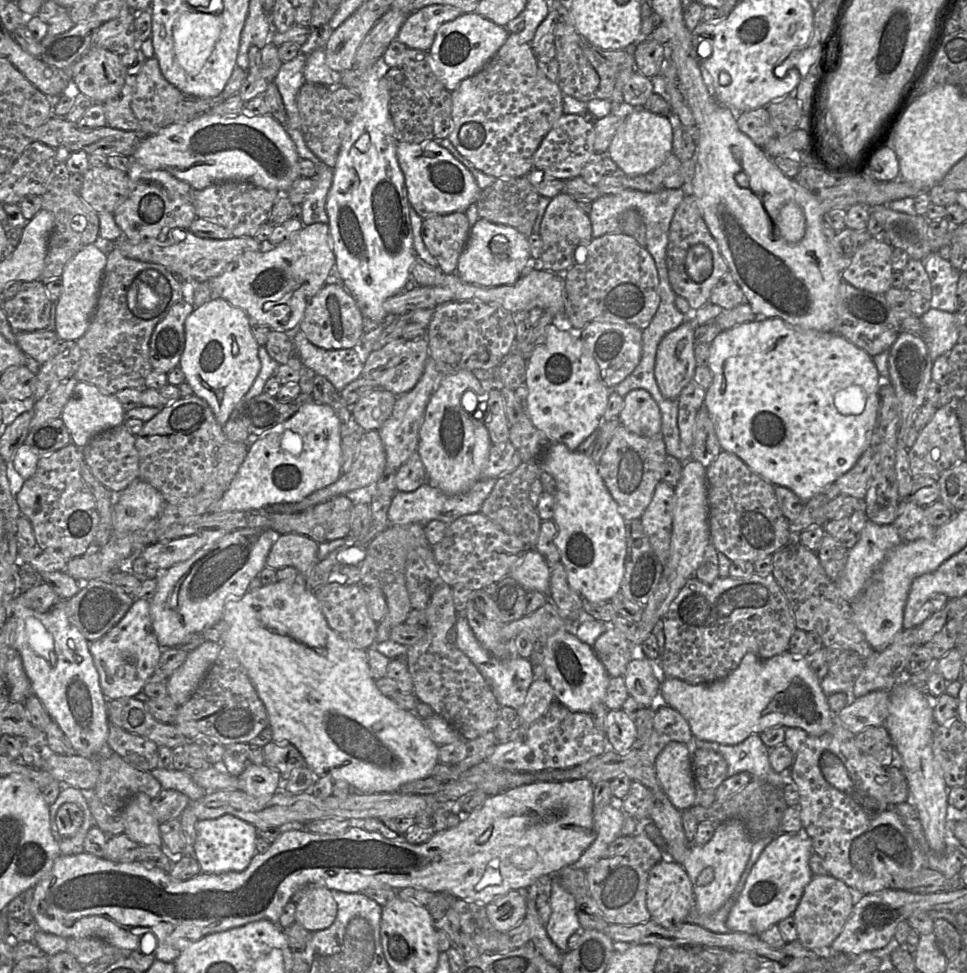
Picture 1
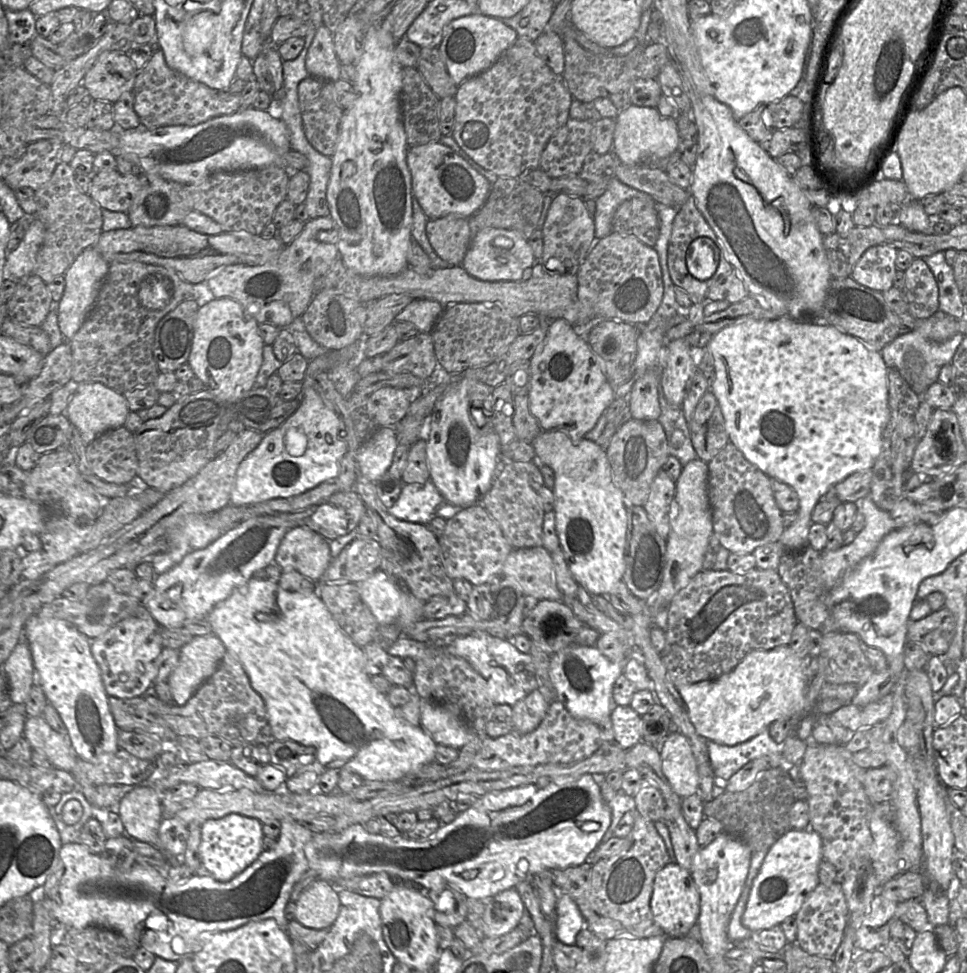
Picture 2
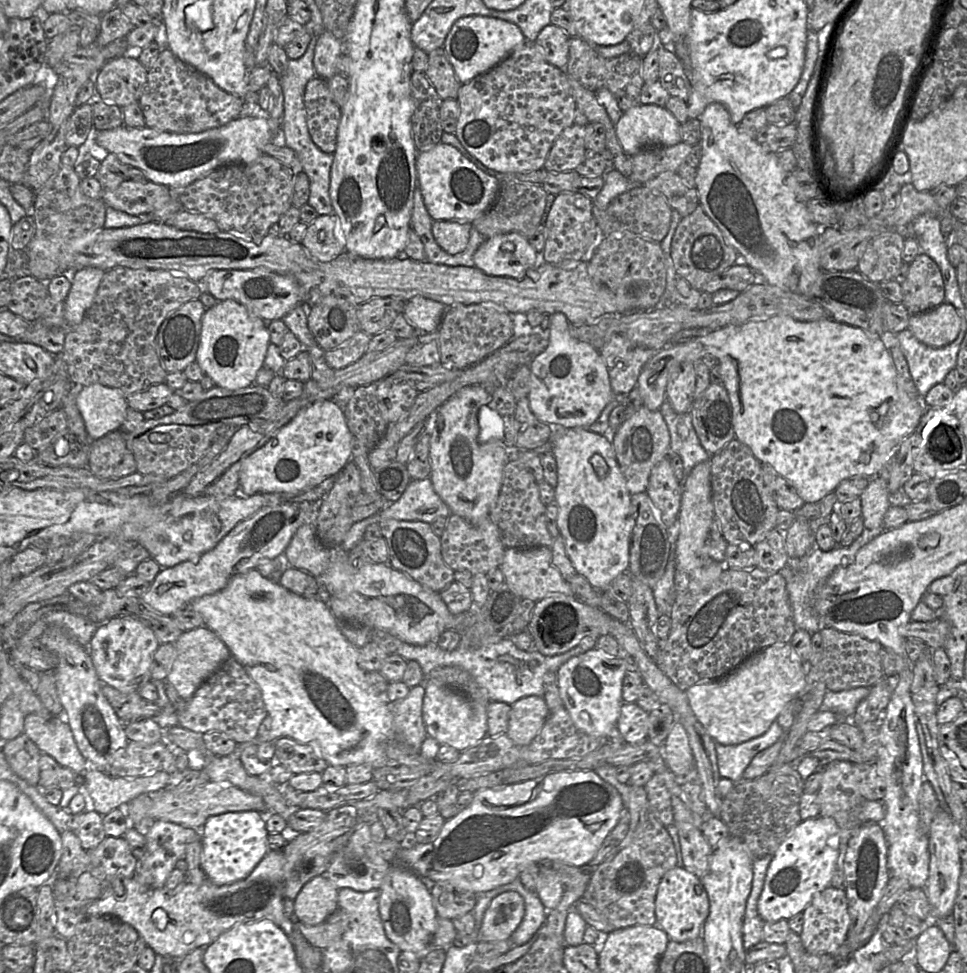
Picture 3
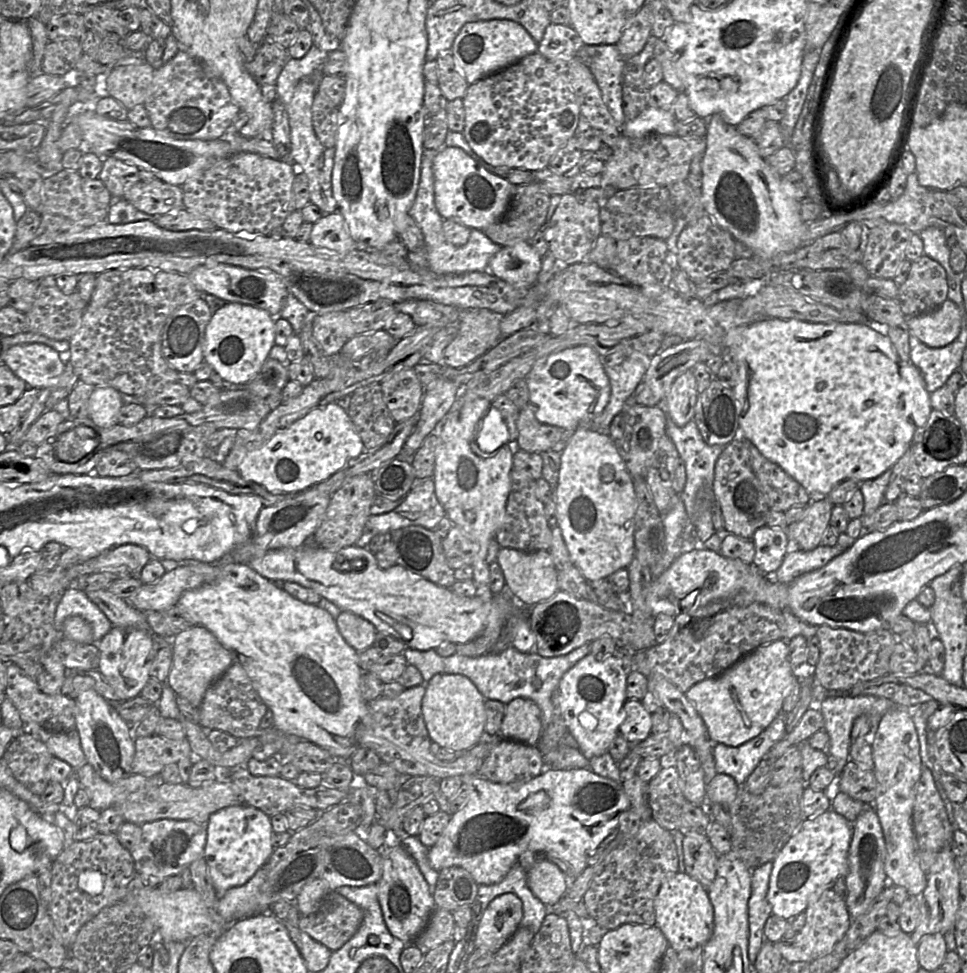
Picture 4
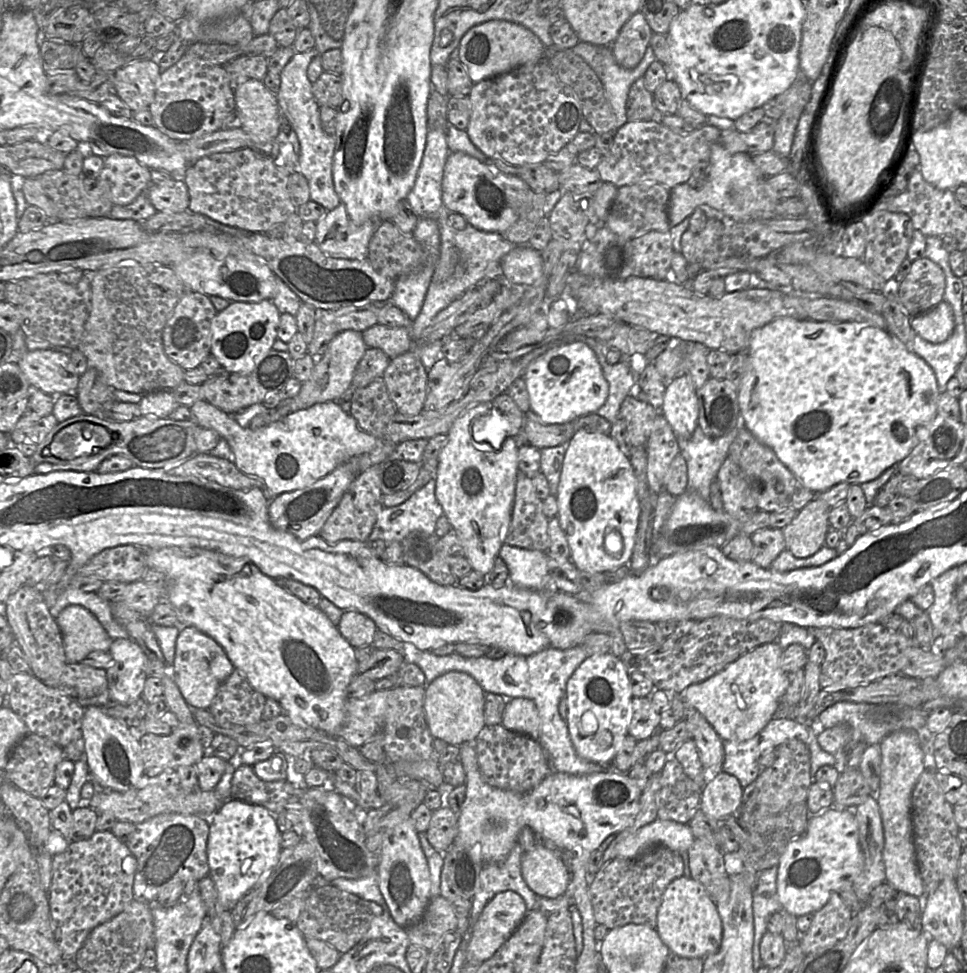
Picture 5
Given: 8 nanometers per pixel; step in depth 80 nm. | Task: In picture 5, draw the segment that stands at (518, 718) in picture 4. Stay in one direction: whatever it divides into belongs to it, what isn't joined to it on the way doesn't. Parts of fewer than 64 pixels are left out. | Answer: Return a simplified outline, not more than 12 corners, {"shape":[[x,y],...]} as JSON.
{"shape":[[513,698],[501,724],[537,740],[540,717],[535,702]]}

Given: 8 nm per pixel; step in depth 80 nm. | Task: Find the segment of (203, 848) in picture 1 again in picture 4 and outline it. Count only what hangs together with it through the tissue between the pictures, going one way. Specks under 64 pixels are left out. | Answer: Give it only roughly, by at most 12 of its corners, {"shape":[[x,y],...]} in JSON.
{"shape":[[239,803],[210,815],[204,859],[218,898],[273,851],[270,816]]}

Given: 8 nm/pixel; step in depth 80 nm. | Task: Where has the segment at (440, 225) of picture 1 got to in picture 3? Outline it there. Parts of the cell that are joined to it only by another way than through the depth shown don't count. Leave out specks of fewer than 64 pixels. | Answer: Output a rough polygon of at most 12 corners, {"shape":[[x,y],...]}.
{"shape":[[437,220],[432,234],[445,252],[467,247],[467,221]]}

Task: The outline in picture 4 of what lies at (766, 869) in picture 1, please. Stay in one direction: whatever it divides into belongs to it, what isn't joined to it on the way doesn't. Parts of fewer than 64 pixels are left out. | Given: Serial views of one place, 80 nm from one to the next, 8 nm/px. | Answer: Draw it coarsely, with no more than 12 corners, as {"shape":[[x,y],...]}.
{"shape":[[831,808],[773,860],[773,915],[805,912],[846,877],[852,824]]}

